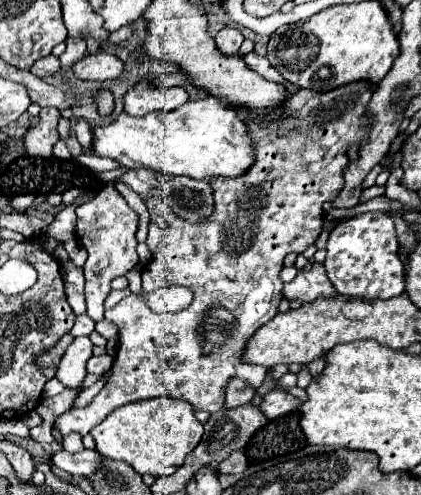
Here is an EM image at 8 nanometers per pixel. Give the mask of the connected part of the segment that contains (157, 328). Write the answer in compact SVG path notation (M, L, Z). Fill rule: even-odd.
M366 79L324 93L300 89L298 93L288 97L282 109L278 109L282 113L278 123L270 115L258 123L248 123L248 133L258 163L254 163L254 167L250 167L248 173L240 177L210 179L214 191L214 211L210 213L210 217L206 217L200 223L186 221L174 213L156 219L164 233L164 243L156 259L142 269L142 293L126 297L106 311L106 319L116 323L120 329L120 345L112 367L112 375L88 407L74 409L56 419L56 427L62 435L68 435L70 431L86 435L90 433L90 429L102 423L114 409L150 397L174 397L188 401L196 411L202 409L208 413L216 413L224 405L224 391L230 379L244 379L254 389L258 389L264 383L266 369L242 363L242 347L260 325L264 325L278 313L278 303L282 299L284 285L280 281L284 257L292 251L302 253L320 235L320 227L324 223L322 205L338 197L338 191L342 191L344 187L344 169L350 163L346 155L348 147L360 147L368 139L372 119L366 111L372 93L374 87ZM170 285L190 287L194 291L192 305L180 313L154 313L146 305L144 293L152 293L160 287Z

